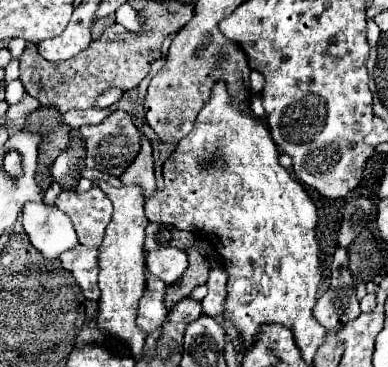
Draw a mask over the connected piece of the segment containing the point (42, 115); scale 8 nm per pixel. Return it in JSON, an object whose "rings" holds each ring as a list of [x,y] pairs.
{"rings":[[[40,107],[28,115],[22,129],[42,137],[38,149],[38,175],[42,179],[48,179],[52,163],[70,141],[70,129],[60,125],[60,113],[54,107]]]}

